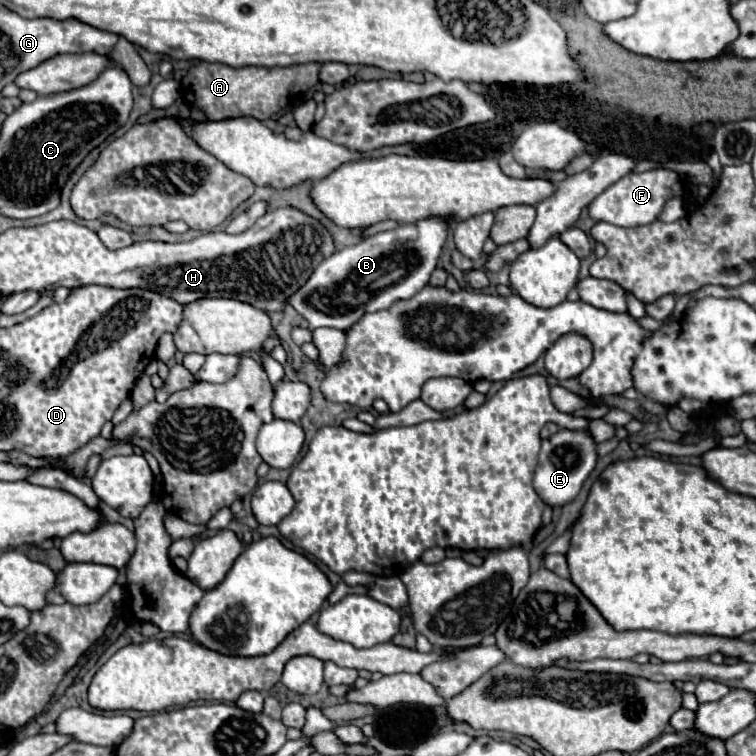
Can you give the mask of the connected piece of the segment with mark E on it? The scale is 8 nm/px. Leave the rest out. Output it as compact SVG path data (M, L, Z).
M561 428L557 434L545 438L541 444L539 464L535 468L535 478L533 478L533 488L545 504L549 504L553 508L557 508L557 506L561 508L579 494L583 482L595 470L595 464L597 464L597 442L591 436L591 432Z

